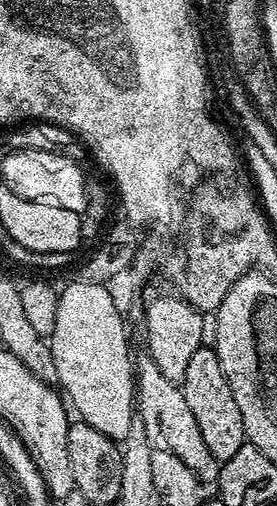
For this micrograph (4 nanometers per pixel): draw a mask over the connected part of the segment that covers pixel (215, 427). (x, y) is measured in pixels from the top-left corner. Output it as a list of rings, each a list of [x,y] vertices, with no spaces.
[[[201,345],[187,363],[187,370],[180,383],[183,396],[187,400],[187,408],[195,418],[199,436],[207,446],[207,452],[217,459],[218,463],[231,460],[239,448],[247,444],[243,416],[239,416],[239,407],[235,404],[235,396],[231,396],[231,388],[227,384],[227,376],[223,376],[223,368],[219,368],[217,351],[208,345]]]

